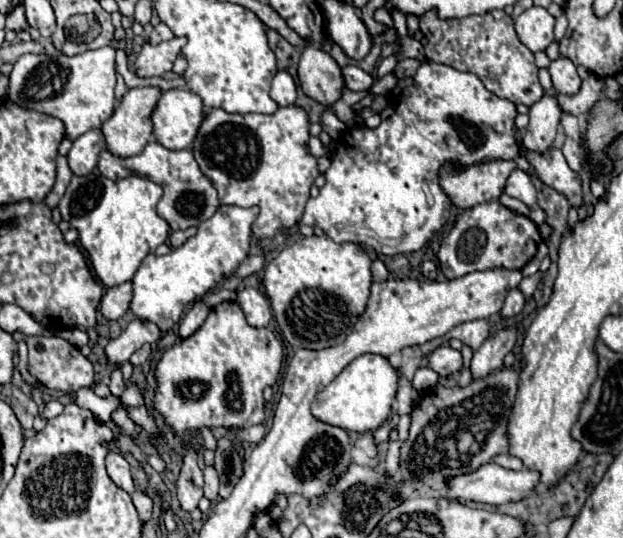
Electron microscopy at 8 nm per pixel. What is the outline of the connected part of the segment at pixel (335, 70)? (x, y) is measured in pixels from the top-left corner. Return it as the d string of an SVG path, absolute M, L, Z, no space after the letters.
M307 46L301 52L297 74L303 92L325 106L333 106L333 102L341 96L341 88L345 86L341 68L319 46Z

